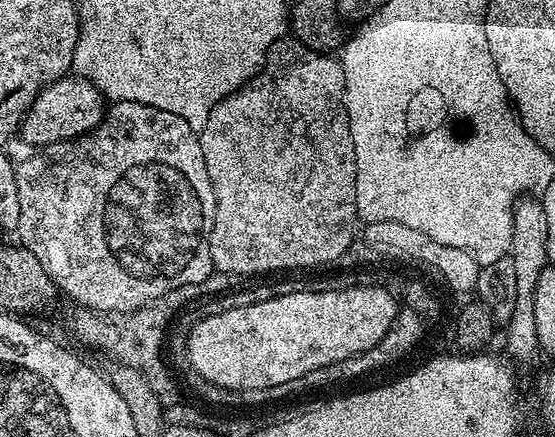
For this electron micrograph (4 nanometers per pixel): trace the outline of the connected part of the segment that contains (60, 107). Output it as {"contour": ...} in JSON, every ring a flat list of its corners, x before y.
{"contour":[[67,76,38,93,34,103,22,117,20,137,35,148,51,146,56,142,67,142,69,138,78,138,81,134,97,128,106,117,107,109,102,92,91,82,86,78]]}

